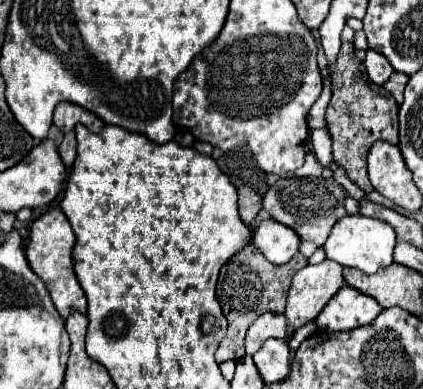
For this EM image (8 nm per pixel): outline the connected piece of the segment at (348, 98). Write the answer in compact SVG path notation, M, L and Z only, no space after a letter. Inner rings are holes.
M343 44L331 70L331 102L327 106L327 130L333 140L333 160L345 168L347 176L365 192L373 186L367 178L367 150L377 142L397 144L397 102L375 92L365 76L363 64L355 56L353 44ZM377 96L377 98L375 98Z

